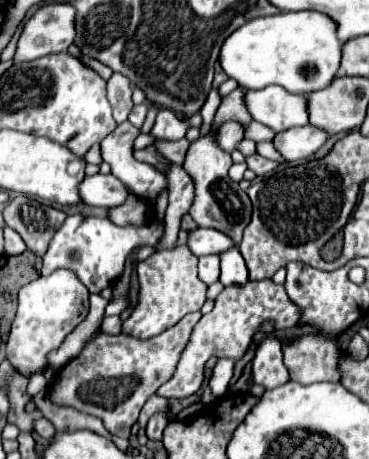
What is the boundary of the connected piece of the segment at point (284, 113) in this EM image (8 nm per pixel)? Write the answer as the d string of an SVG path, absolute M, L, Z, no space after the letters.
M278 85L248 91L246 105L254 121L268 125L276 133L308 123L306 95L290 93Z

